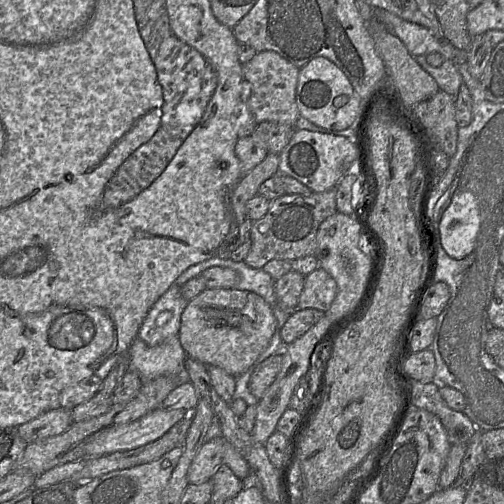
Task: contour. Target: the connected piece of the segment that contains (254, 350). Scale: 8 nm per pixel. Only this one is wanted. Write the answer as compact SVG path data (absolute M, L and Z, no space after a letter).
M205 289L190 300L181 316L179 340L188 357L217 366L238 377L248 370L269 346L276 328L272 307L255 292Z

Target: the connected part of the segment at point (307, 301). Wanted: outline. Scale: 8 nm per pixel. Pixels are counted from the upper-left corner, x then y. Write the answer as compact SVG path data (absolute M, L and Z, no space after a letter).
M318 267L305 276L298 309L317 309L326 312L337 295L337 284L323 268Z

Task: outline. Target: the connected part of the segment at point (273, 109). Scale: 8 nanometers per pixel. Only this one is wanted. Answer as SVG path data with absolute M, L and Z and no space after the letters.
M261 51L242 65L243 78L249 87L247 106L257 123L277 122L295 127L300 117L296 104L299 69L274 51Z

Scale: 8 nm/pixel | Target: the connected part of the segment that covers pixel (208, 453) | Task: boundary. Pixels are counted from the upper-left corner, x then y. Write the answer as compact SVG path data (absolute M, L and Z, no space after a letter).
M224 438L207 440L199 449L188 469L188 483L201 484L212 478L223 464Z

